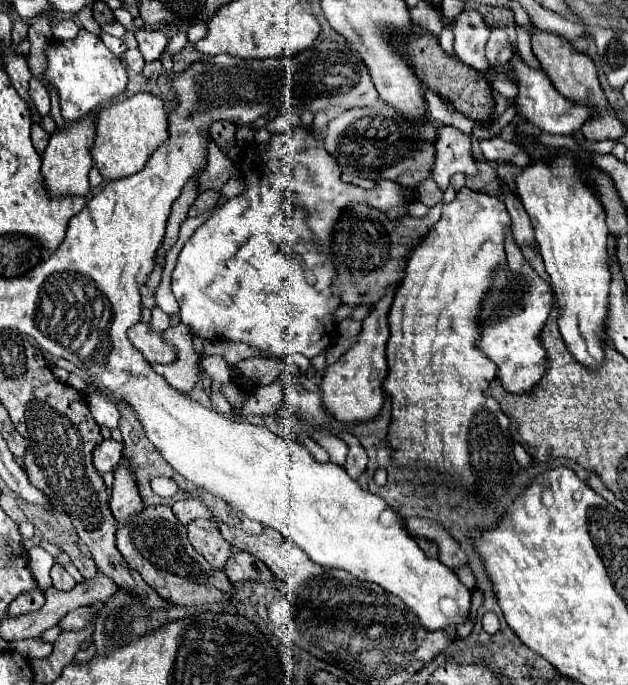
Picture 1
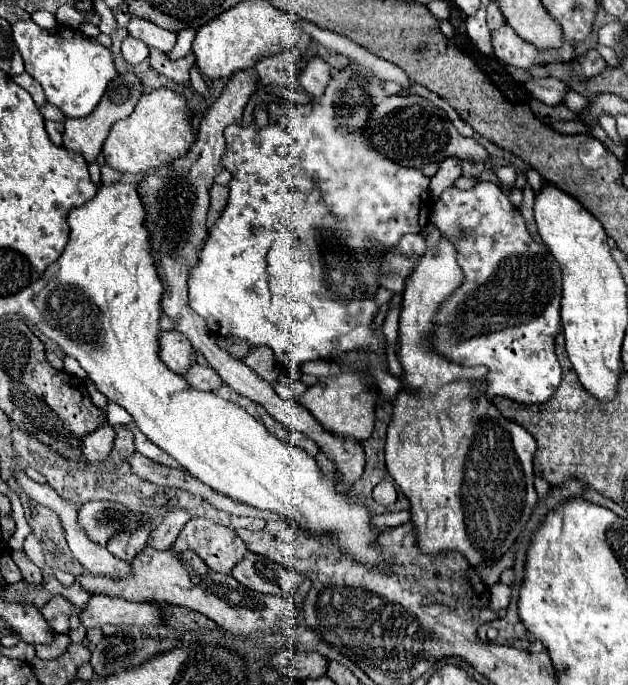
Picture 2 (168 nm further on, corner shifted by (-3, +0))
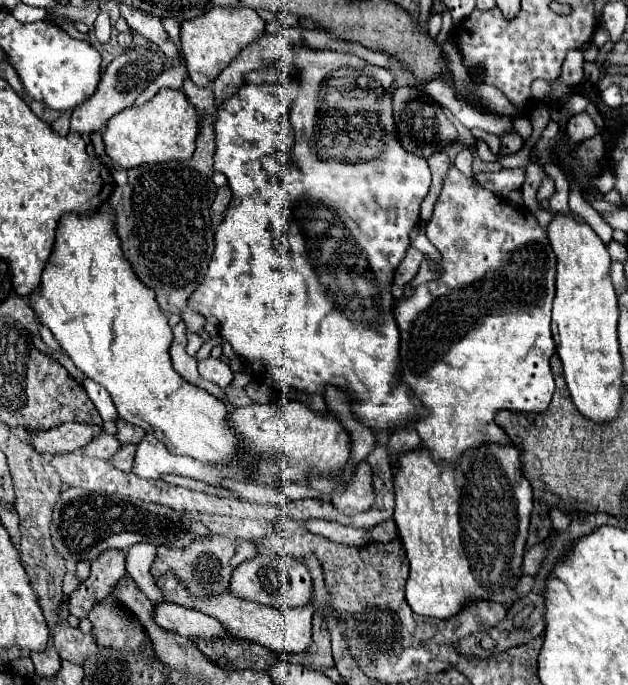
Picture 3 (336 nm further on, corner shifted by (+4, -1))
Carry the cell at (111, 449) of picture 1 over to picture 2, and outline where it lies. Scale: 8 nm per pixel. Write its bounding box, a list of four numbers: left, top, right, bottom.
[83,424,115,462]

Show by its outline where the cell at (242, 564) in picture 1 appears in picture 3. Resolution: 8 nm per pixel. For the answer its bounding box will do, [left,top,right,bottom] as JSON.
[230,553,314,609]

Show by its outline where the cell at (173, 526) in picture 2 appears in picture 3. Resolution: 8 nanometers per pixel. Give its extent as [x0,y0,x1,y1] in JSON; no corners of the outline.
[126,543,164,605]

